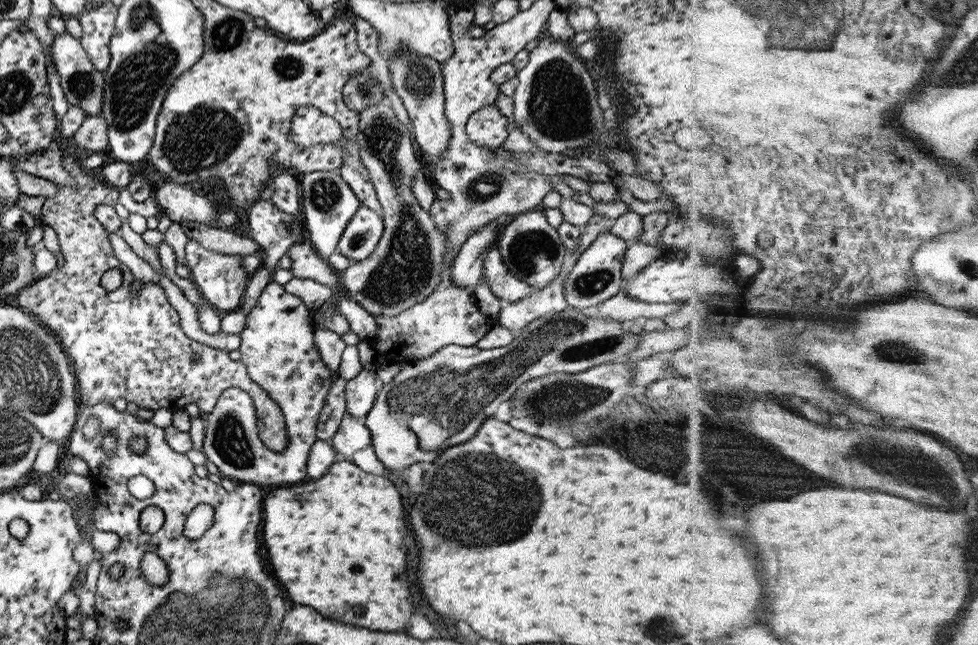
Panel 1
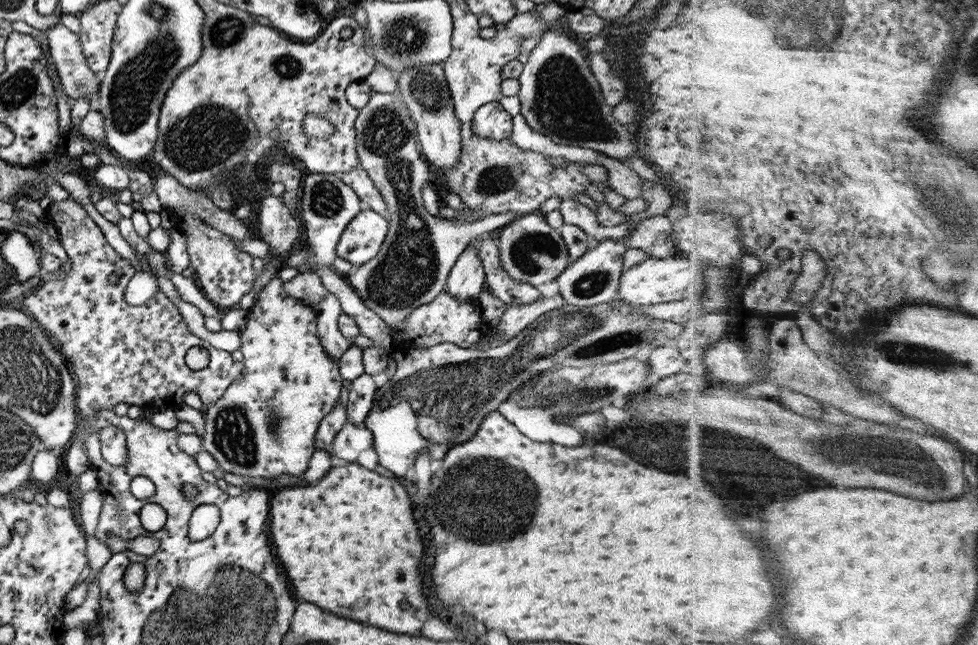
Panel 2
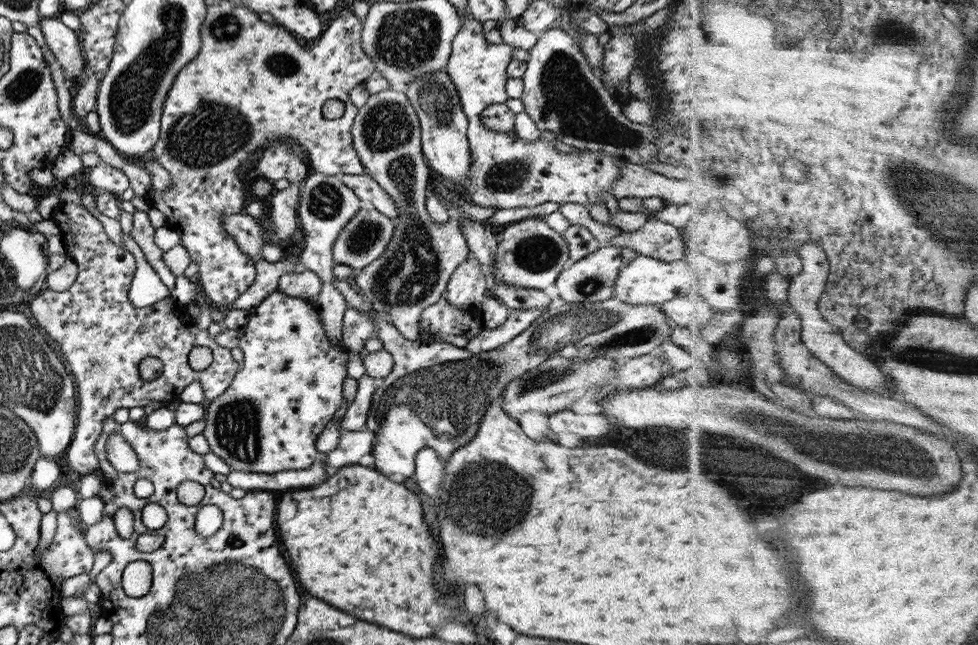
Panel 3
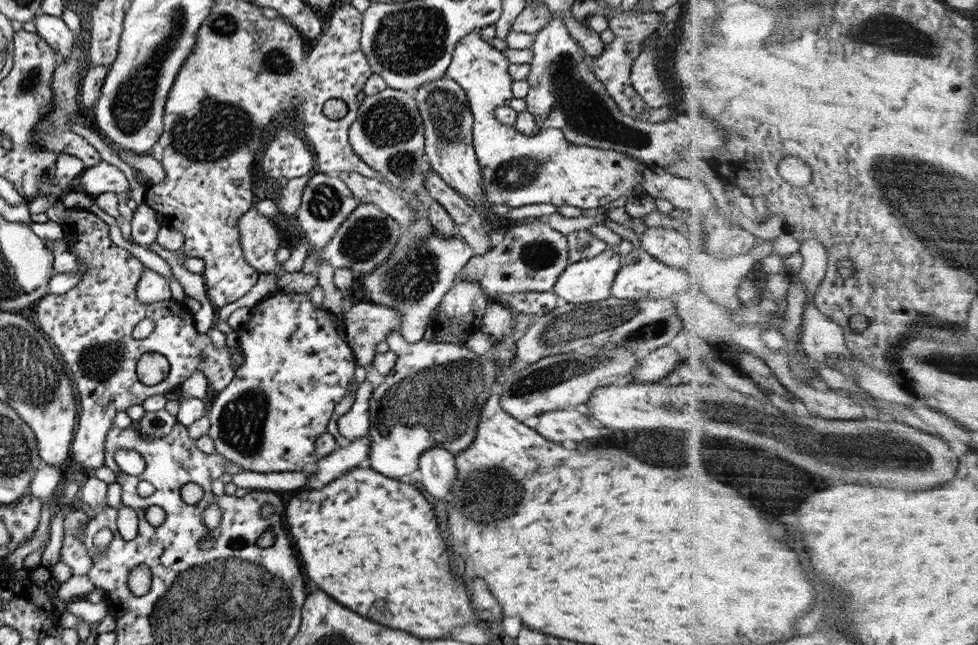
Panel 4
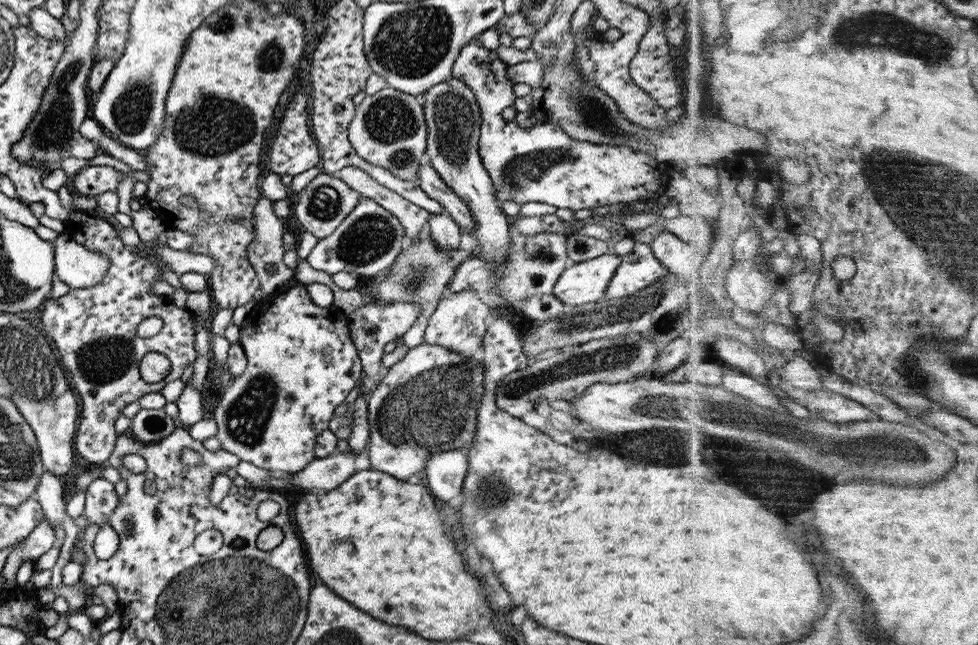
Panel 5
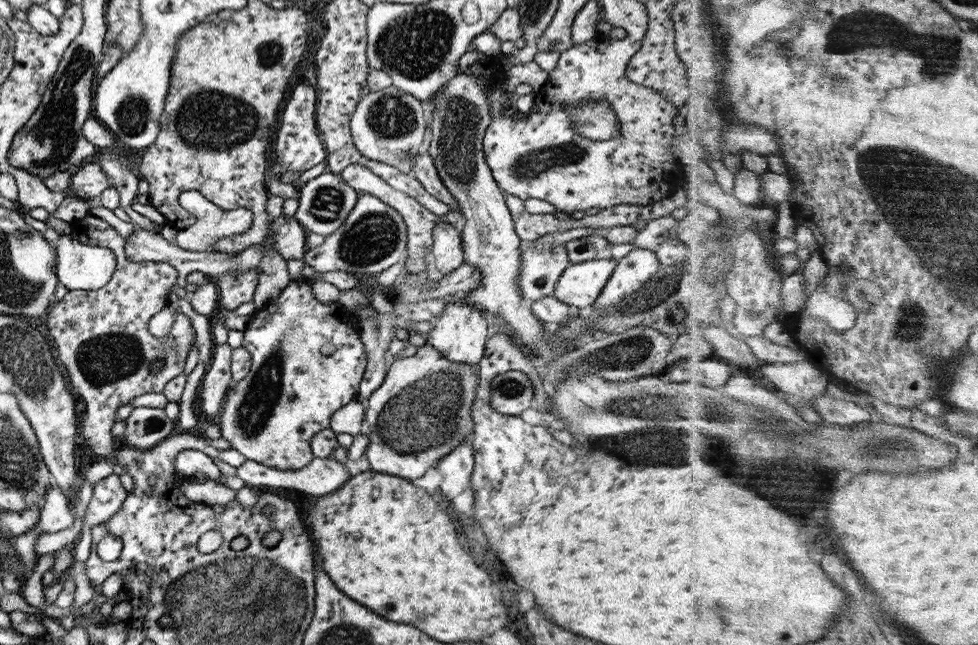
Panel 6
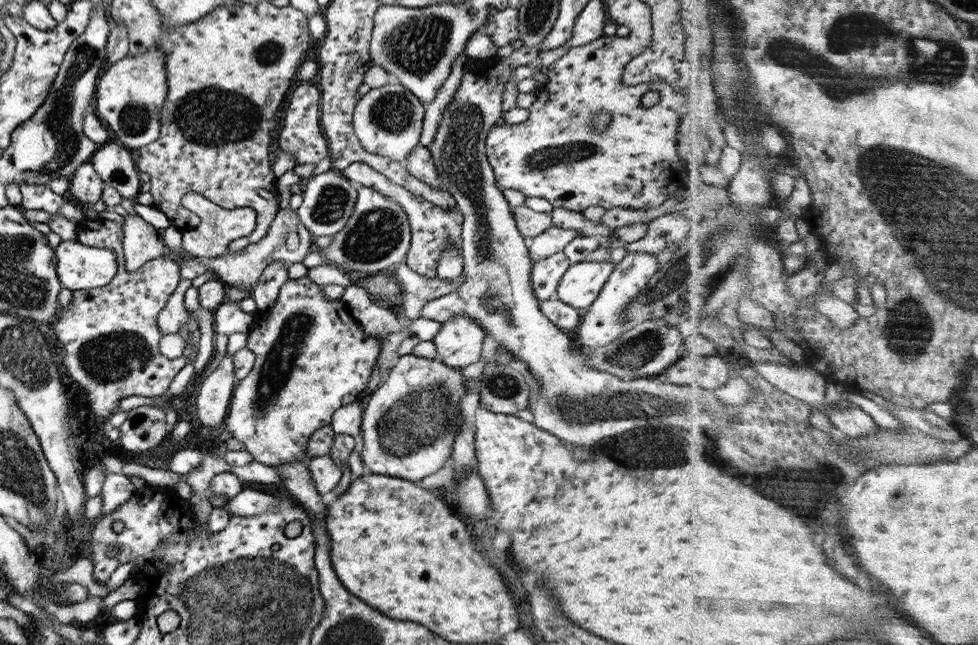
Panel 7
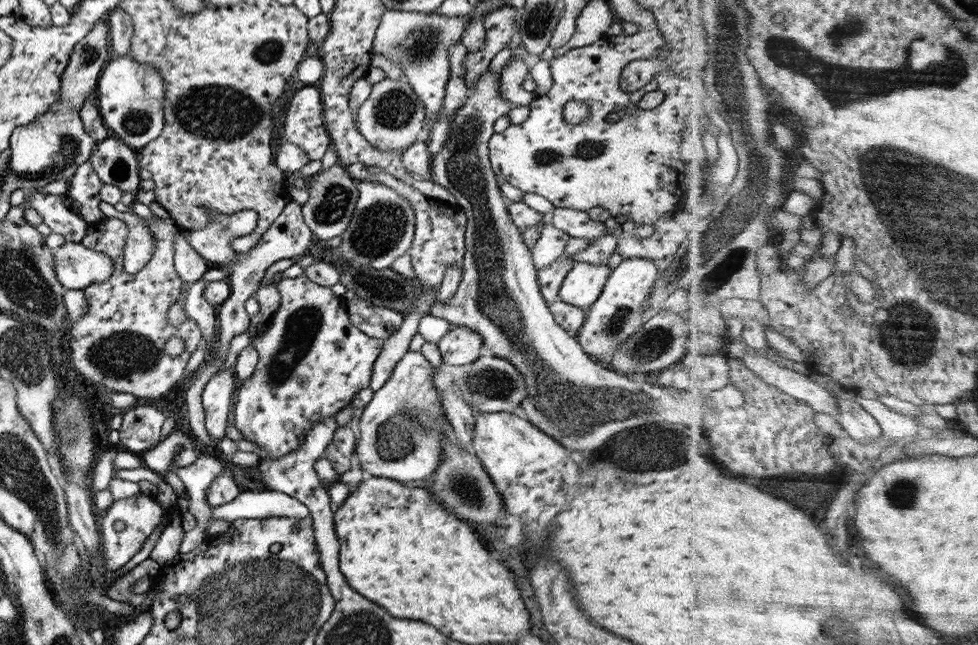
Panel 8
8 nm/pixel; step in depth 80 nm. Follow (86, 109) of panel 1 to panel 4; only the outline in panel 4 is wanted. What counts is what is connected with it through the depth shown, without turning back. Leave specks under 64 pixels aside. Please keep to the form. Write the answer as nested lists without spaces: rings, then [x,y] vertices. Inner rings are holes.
[[[37,13],[32,22],[36,33],[56,52],[59,60],[67,60],[71,56],[74,39],[61,16]]]

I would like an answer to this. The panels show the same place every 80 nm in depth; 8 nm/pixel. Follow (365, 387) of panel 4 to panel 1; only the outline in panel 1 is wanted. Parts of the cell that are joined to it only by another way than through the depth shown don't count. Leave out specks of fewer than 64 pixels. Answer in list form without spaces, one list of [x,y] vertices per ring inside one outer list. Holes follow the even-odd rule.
[[[361,369],[357,376],[347,380],[344,386],[346,412],[355,418],[364,417],[376,399],[375,375],[371,370]]]

